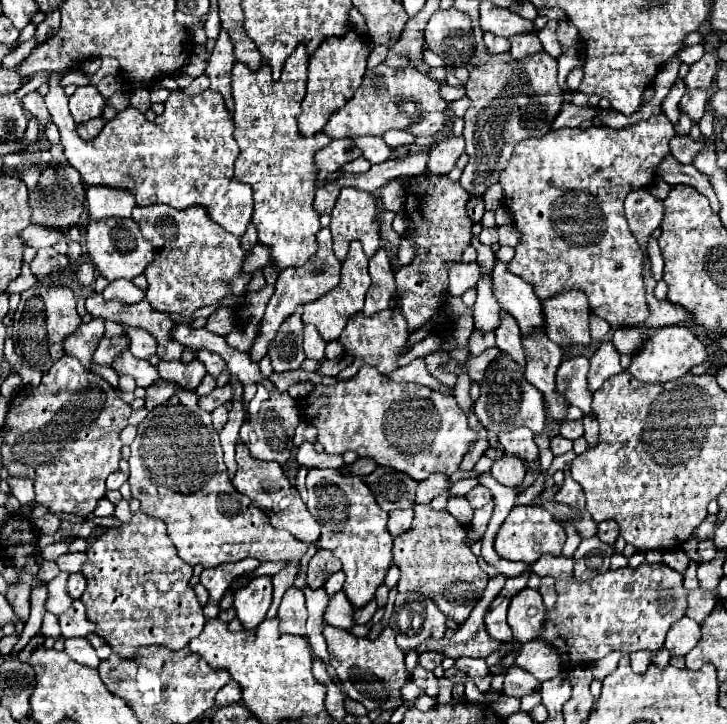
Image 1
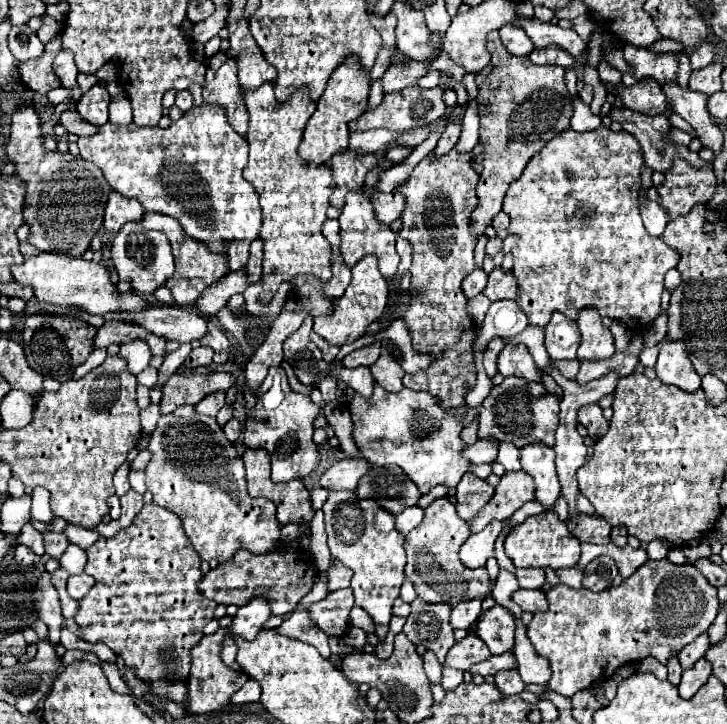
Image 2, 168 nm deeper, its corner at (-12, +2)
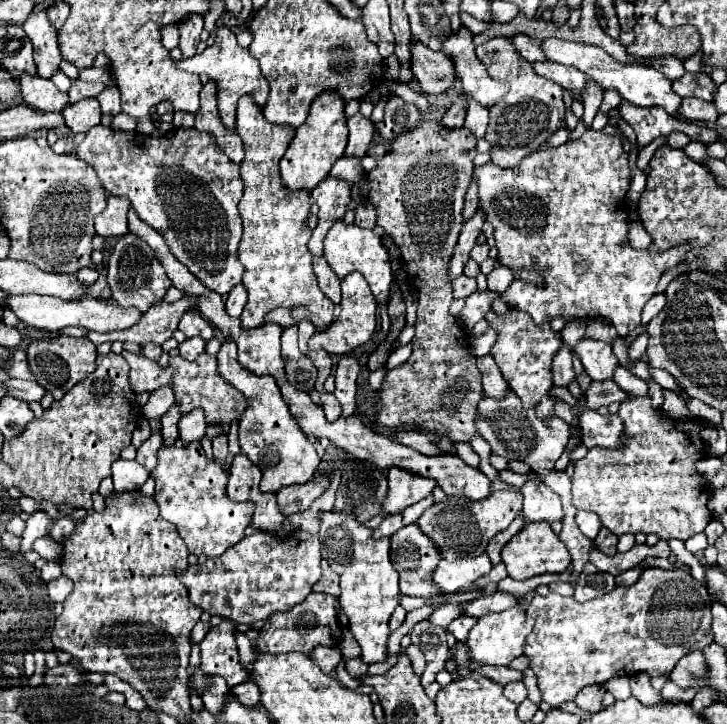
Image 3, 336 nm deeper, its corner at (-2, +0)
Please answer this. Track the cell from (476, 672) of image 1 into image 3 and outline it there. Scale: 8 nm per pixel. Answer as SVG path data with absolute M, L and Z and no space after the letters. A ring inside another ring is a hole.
M510 682L504 686L504 696L508 700L512 700L514 704L522 704L526 700L528 692L526 692L526 686L522 682Z

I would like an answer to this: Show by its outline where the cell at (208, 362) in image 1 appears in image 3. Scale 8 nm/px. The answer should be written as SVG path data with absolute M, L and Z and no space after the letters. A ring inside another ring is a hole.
M190 310L182 316L180 326L178 326L188 338L192 336L202 336L204 340L210 340L214 336L214 328L210 326L210 322L206 318L202 318L202 314L198 314L196 310Z

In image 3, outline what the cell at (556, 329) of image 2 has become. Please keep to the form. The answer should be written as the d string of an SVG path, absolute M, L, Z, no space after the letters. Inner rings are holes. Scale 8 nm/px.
M562 346L562 350L554 356L552 374L554 374L554 384L562 388L568 388L568 384L576 378L572 368L572 352L566 346Z

